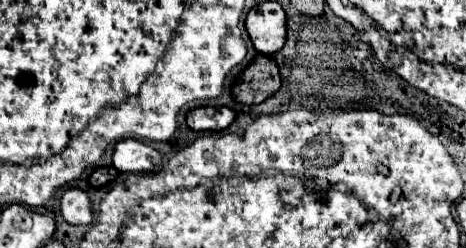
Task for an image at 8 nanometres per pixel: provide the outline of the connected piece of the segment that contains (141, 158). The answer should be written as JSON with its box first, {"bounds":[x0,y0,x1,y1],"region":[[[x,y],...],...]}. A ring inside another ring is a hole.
{"bounds":[112,139,162,173],"region":[[[124,139],[116,143],[112,165],[122,173],[134,173],[134,171],[160,171],[162,169],[162,155],[138,141],[138,139]]]}

